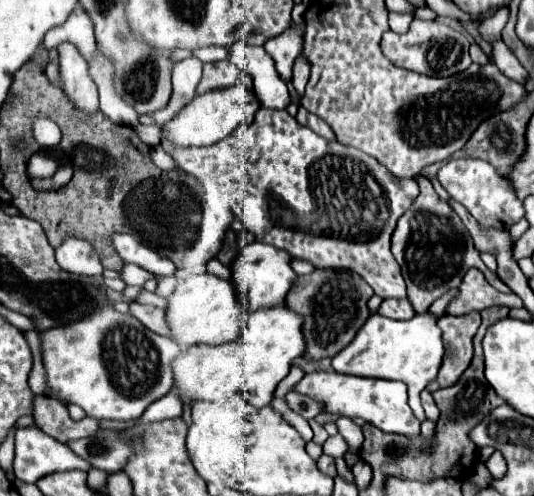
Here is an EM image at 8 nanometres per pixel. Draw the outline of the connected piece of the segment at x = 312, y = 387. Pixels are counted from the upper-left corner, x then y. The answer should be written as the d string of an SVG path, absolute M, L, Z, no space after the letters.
M316 371L306 375L296 387L298 393L310 395L326 405L326 411L346 417L362 417L370 425L378 427L386 433L396 433L404 437L416 437L420 435L420 421L412 415L412 409L408 407L408 395L406 385L402 381L386 381L386 379L368 379L368 377L354 377L354 375L342 375L336 371Z

